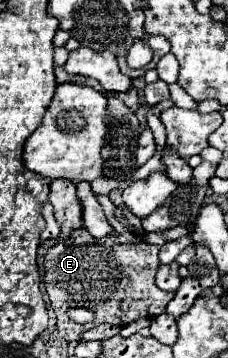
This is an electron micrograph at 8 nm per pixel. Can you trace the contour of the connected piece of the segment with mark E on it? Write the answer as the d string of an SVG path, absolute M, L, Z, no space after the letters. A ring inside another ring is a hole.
M97 196L101 206L105 206L105 214L109 222L115 226L115 238L93 238L85 228L71 232L69 238L55 242L47 256L45 256L45 286L49 294L51 308L57 316L65 314L71 304L83 302L87 308L95 312L95 320L89 324L75 324L67 318L67 324L59 324L57 320L57 332L67 342L81 340L81 334L97 324L117 324L125 326L137 318L145 316L159 316L165 312L165 306L175 296L171 292L163 292L155 286L155 274L159 268L157 246L147 246L141 236L135 236L133 232L125 230L123 224L113 216L115 204L109 200L109 196ZM117 270L117 274L115 274Z

